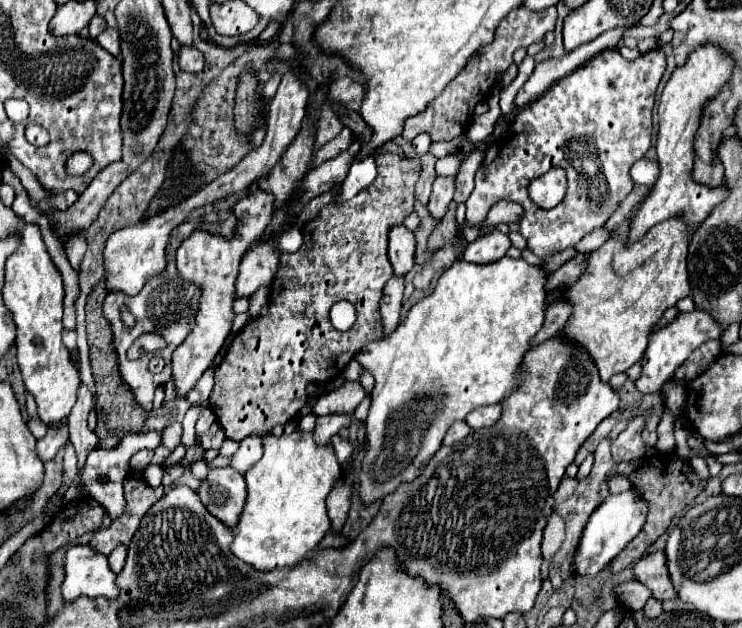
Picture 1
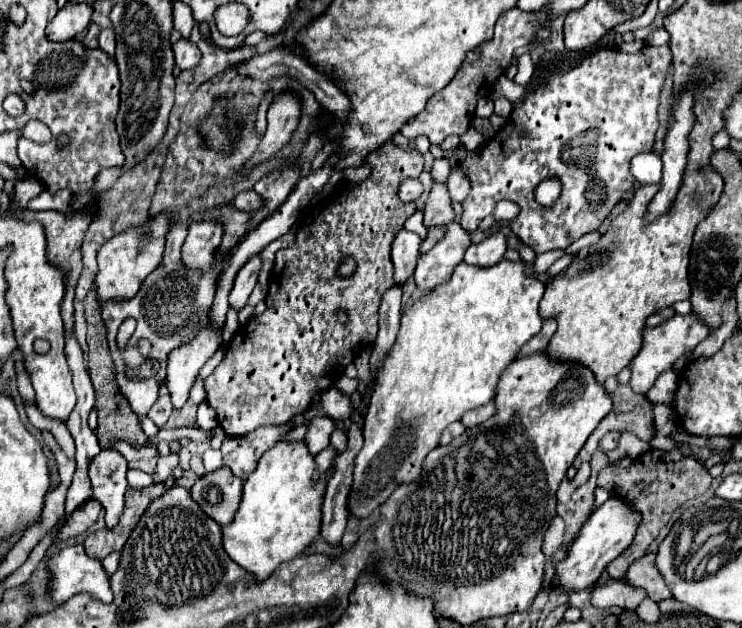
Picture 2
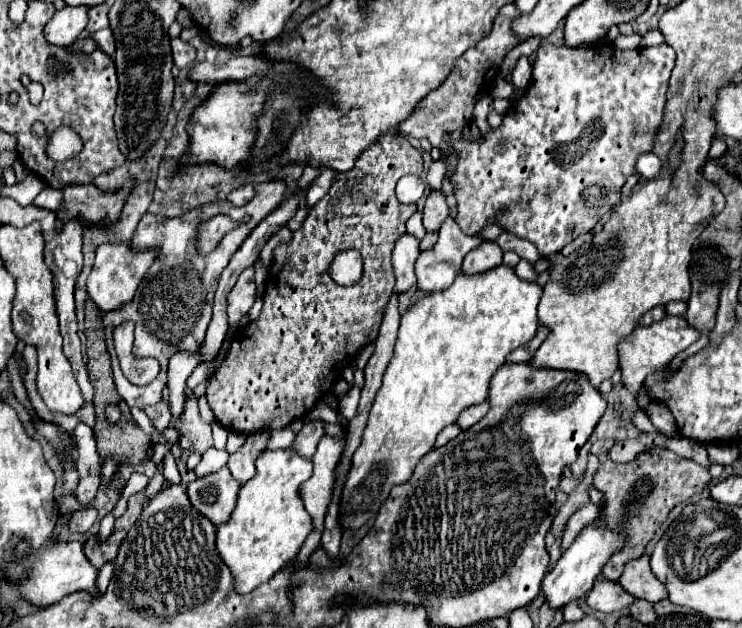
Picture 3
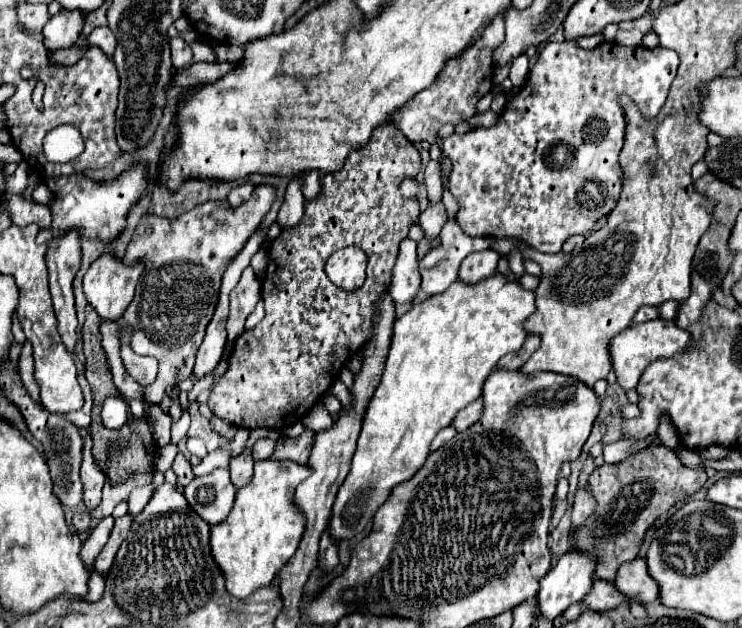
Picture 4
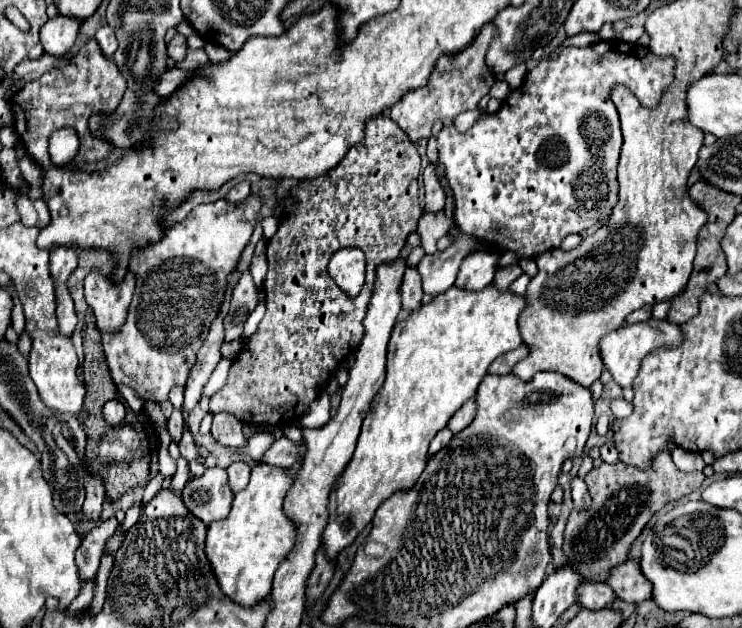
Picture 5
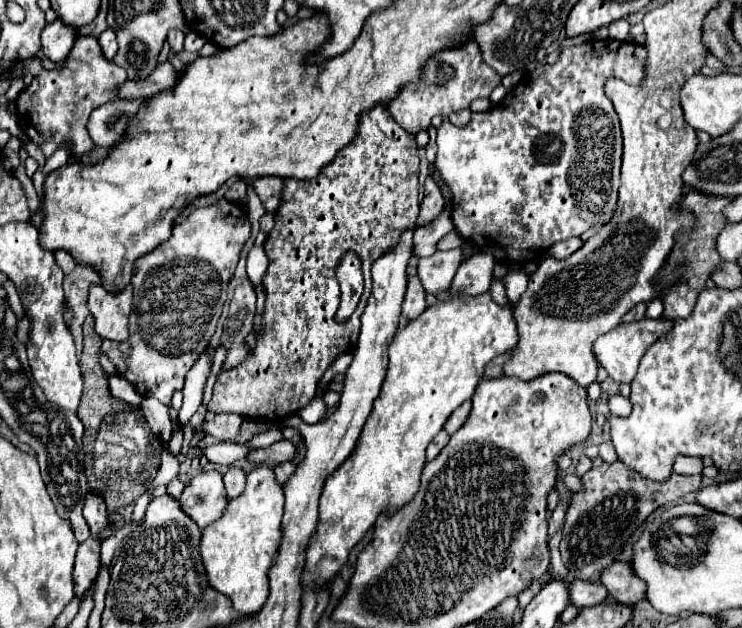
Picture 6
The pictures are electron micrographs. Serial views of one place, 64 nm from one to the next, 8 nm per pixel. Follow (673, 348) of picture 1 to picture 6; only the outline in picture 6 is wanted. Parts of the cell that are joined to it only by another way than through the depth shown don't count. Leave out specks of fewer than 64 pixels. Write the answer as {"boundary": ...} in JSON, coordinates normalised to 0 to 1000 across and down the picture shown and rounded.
{"boundary":[[[865,506],[865,510],[849,513],[849,516],[838,513],[836,519],[830,519],[830,525],[822,525],[819,532],[809,535],[801,545],[801,567],[803,567],[806,580],[817,586],[822,602],[827,602],[830,608],[849,611],[860,592],[860,576],[863,576],[865,564],[871,561],[871,554],[879,551],[879,545],[884,545],[884,538],[892,538],[892,532],[898,532],[903,522],[906,522],[906,516],[895,506],[889,506],[889,510]]]}

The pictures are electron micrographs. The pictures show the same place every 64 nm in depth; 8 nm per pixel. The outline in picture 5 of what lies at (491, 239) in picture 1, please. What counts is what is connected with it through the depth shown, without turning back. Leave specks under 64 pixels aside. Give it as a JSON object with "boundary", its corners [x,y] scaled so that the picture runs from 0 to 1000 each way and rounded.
{"boundary":[[[644,398],[631,404],[631,411],[625,411],[620,424],[612,455],[623,462],[650,462],[660,455],[668,433],[668,417],[671,417],[671,404],[660,398]]]}

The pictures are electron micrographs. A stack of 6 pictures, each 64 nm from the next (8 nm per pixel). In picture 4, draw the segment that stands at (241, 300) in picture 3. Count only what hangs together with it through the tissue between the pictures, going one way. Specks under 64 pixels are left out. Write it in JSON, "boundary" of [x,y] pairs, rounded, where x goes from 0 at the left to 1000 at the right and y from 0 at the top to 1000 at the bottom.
{"boundary":[[[334,424],[326,433],[321,455],[310,468],[310,503],[307,503],[307,513],[305,513],[307,541],[318,541],[329,529],[329,513],[332,513],[334,500],[342,497],[350,475],[353,475],[350,449],[345,446],[340,424]]]}

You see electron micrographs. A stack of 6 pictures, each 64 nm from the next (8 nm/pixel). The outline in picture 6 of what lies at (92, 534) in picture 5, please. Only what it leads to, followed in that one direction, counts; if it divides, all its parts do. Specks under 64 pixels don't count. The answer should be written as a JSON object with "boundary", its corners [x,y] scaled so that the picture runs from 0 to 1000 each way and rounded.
{"boundary":[[[119,857],[105,869],[102,898],[100,898],[100,939],[102,952],[111,952],[113,943],[124,933],[135,908],[135,863]]]}

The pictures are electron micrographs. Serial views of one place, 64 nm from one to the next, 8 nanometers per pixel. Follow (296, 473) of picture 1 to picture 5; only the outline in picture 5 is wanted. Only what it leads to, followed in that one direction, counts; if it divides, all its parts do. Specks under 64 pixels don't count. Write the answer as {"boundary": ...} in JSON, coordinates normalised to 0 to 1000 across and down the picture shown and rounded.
{"boundary":[[[356,736],[340,745],[337,768],[315,790],[307,825],[286,831],[278,847],[278,885],[296,927],[296,939],[323,965],[345,965],[364,949],[367,914],[383,892],[383,882],[394,876],[399,841],[388,831],[380,812],[383,790],[394,774],[394,758],[385,745],[361,742]]]}

